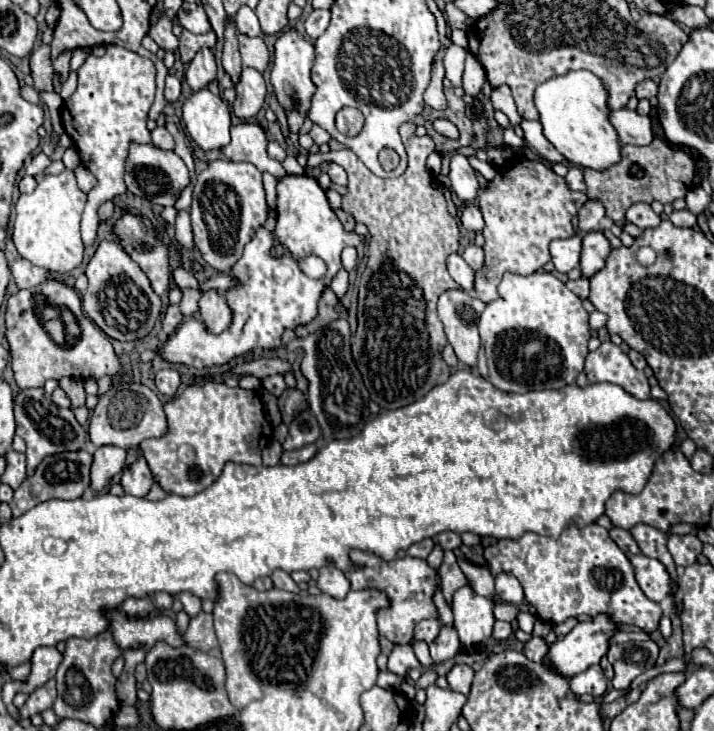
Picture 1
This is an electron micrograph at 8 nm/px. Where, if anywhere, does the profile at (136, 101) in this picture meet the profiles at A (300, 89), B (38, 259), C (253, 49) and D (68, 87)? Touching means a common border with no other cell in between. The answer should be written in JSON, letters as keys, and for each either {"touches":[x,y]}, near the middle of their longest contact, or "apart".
{"A":"apart","B":{"touches":[80,221]},"C":"apart","D":{"touches":[76,87]}}

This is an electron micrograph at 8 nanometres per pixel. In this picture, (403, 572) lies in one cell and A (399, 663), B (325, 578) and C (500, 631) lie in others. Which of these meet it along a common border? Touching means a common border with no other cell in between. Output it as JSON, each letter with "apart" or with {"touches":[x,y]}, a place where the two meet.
{"A":{"touches":[403,644]},"B":{"touches":[348,581]},"C":"apart"}

